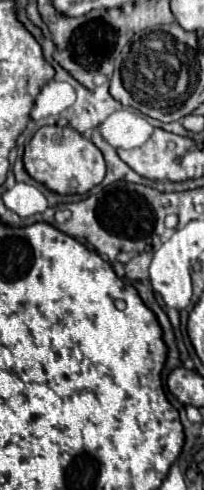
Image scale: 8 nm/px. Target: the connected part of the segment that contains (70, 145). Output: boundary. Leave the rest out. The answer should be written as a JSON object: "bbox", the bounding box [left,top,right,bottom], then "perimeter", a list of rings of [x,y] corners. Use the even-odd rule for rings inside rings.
{"bbox":[22,127,106,195],"perimeter":[[[40,127],[26,145],[22,161],[32,179],[60,195],[86,195],[106,177],[106,163],[100,149],[72,127]]]}

